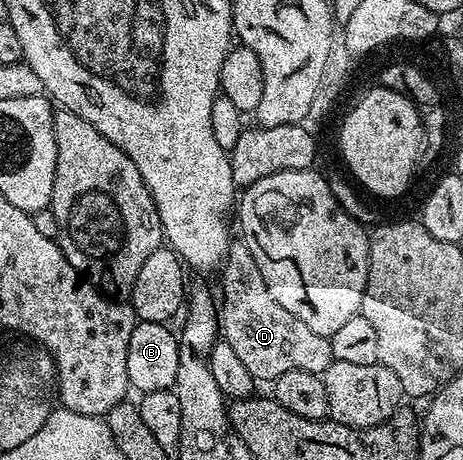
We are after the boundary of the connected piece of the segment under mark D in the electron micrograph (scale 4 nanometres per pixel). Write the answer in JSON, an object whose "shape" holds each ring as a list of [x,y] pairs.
{"shape":[[[232,241],[231,247],[227,250],[227,257],[223,260],[222,274],[223,298],[221,294],[221,305],[217,310],[221,338],[222,341],[229,344],[229,348],[233,348],[233,352],[237,352],[241,364],[245,364],[245,368],[249,368],[251,375],[257,380],[263,380],[263,378],[273,380],[285,372],[300,370],[322,376],[325,368],[329,368],[329,364],[333,361],[331,339],[313,332],[313,328],[308,328],[302,320],[297,320],[297,316],[293,316],[293,312],[281,308],[281,304],[277,304],[277,300],[273,300],[273,296],[269,293],[269,288],[261,276],[261,268],[257,268],[257,260],[253,260],[253,252],[249,252],[249,248],[244,246],[242,241]]]}

